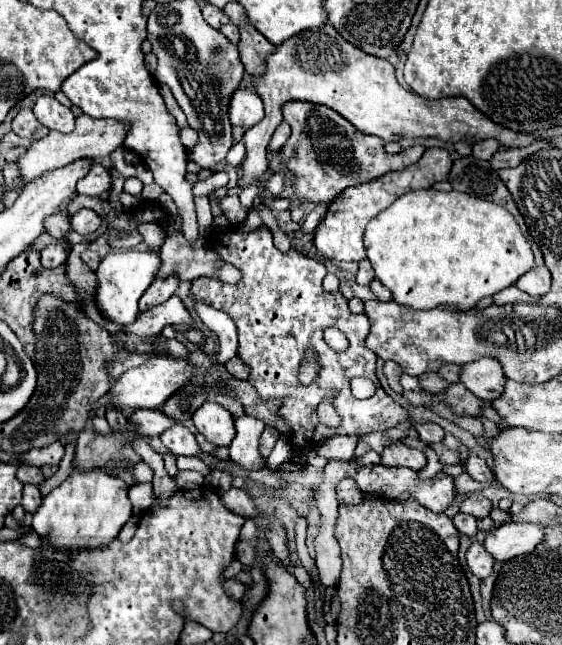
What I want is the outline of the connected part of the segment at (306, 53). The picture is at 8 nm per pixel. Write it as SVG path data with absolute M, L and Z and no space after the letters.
M327 23L321 29L301 31L301 33L293 35L291 39L281 43L271 55L267 55L263 65L265 65L265 71L259 73L259 75L253 75L253 89L261 95L261 99L265 103L265 117L263 117L261 123L249 127L241 137L241 141L245 143L245 149L247 149L247 155L241 163L241 177L239 177L239 187L241 189L257 185L259 179L265 175L265 171L267 171L267 145L269 145L269 139L271 139L273 131L283 121L283 105L287 101L307 101L307 103L315 103L315 105L325 105L325 107L337 111L347 121L351 121L361 133L375 135L383 141L399 141L403 137L437 137L437 139L455 143L455 141L461 141L465 137L469 137L473 141L495 137L503 145L509 145L509 147L525 147L525 145L535 141L529 135L513 133L513 131L489 121L467 99L443 97L443 99L437 99L437 101L429 101L429 99L423 99L417 93L401 87L395 79L395 69L387 59L377 59L377 57L367 55L361 49L353 47L351 43L347 43L335 31L335 27L331 23Z

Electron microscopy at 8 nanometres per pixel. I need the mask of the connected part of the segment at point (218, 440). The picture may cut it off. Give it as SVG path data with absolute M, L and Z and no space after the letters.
M203 403L193 413L193 423L197 431L217 447L229 447L235 437L235 419L219 403Z

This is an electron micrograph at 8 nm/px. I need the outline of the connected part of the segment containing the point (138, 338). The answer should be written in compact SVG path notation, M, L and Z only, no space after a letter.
M171 295L165 303L149 309L147 313L141 313L135 323L123 327L123 333L117 337L129 351L137 353L151 353L153 351L153 339L161 333L165 325L193 325L193 319L189 311L185 309L183 301L177 295Z

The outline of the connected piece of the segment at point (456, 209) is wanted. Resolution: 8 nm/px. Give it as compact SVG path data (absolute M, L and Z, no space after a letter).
M427 189L401 195L367 223L363 243L375 277L393 293L393 301L413 309L453 305L457 311L469 311L483 297L515 285L523 273L535 267L531 245L523 237L515 217L503 205L481 201L459 191L445 193Z

